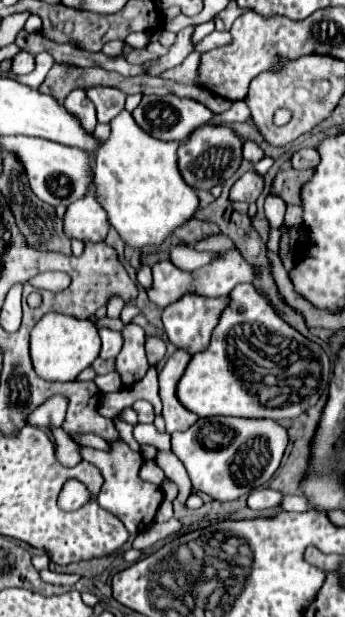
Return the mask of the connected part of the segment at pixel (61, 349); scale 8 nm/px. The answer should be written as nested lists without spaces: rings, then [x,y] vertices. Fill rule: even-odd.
[[[46,314],[34,326],[30,336],[30,358],[34,372],[48,382],[70,382],[88,368],[100,352],[100,336],[90,320],[78,320],[64,314]]]

